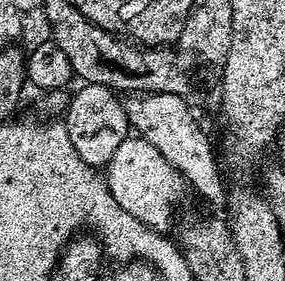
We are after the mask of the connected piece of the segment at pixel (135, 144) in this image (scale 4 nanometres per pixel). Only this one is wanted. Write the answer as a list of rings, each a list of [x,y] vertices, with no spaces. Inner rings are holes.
[[[129,137],[118,145],[106,168],[108,188],[118,205],[138,221],[142,221],[153,231],[167,232],[168,218],[172,206],[179,201],[186,190],[186,180],[178,168],[170,163],[150,141],[139,137]]]

